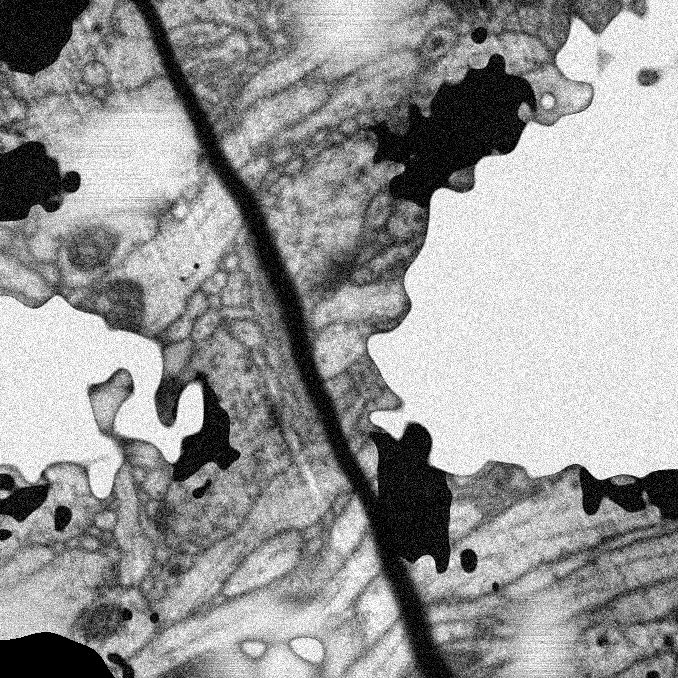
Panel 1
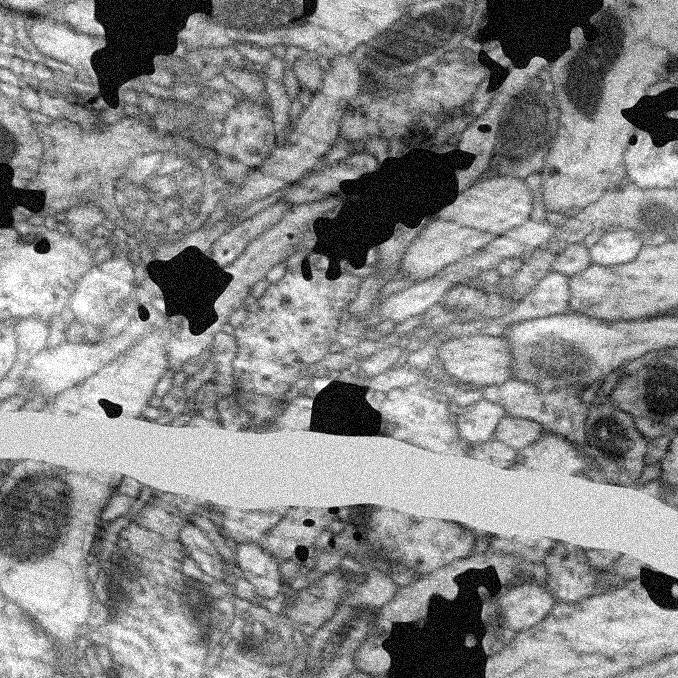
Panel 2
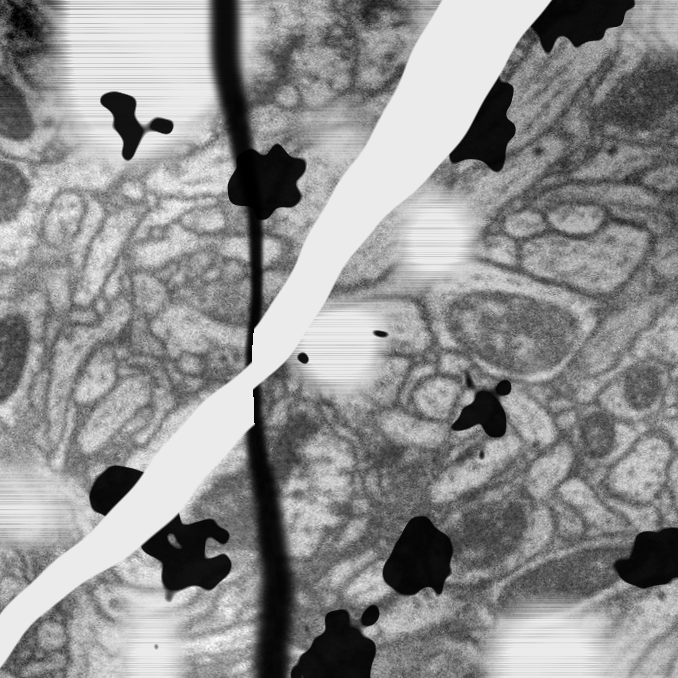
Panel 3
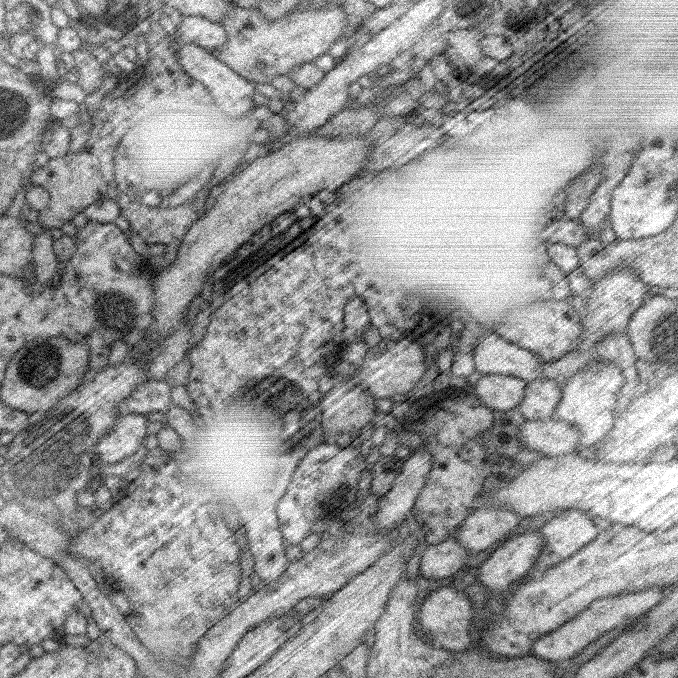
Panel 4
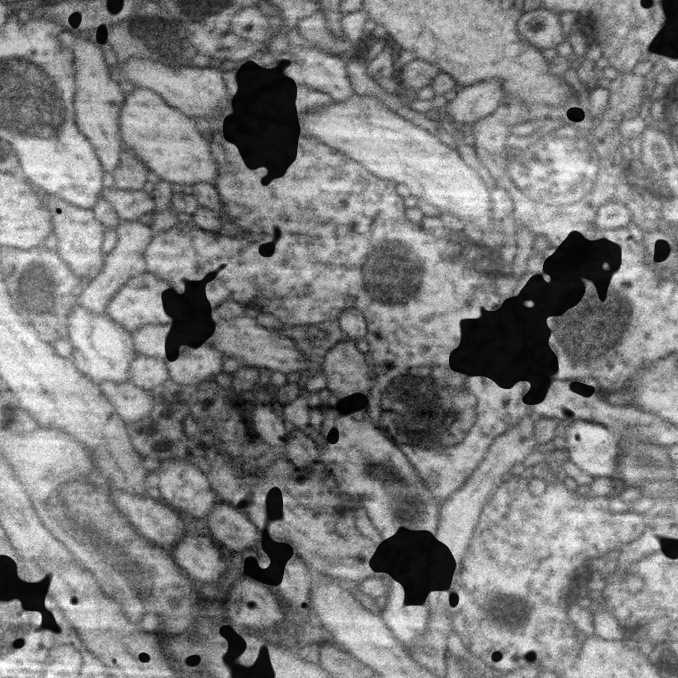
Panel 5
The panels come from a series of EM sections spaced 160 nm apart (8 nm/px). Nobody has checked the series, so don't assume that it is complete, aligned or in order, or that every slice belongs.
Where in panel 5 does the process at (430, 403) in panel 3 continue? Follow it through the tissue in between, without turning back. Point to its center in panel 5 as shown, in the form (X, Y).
(200, 364)

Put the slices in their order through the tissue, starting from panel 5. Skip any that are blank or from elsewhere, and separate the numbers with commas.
5, 4, 1, 2, 3

